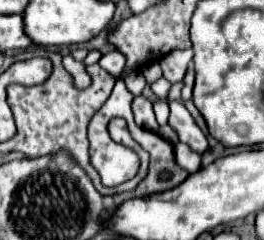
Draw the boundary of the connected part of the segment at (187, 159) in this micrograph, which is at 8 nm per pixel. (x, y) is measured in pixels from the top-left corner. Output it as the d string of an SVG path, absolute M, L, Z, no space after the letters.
M179 142L175 144L175 158L177 158L177 164L181 168L185 168L187 172L197 172L201 170L201 154L193 152L187 144Z

